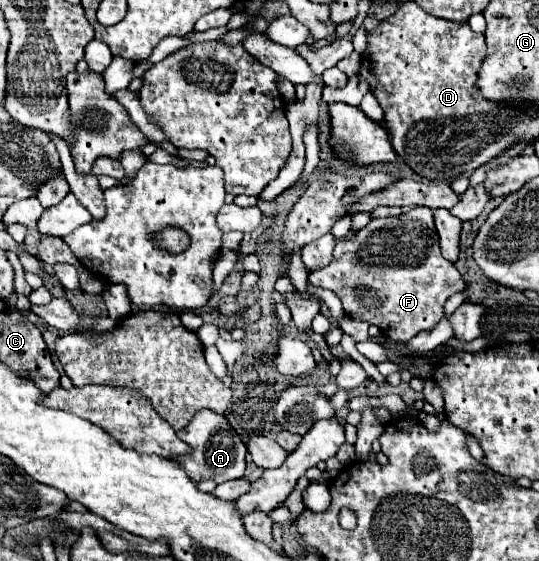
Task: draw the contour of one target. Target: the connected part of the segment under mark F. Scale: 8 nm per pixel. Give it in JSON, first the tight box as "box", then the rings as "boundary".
{"box":[308,207,466,345],"boundary":[[[412,207],[400,217],[370,221],[362,231],[356,233],[356,245],[339,245],[338,241],[333,249],[332,263],[310,273],[308,281],[314,287],[330,289],[342,301],[346,315],[380,327],[396,345],[406,345],[420,331],[432,329],[444,317],[446,299],[452,293],[466,289],[458,269],[440,253],[434,215],[428,207]]]}

